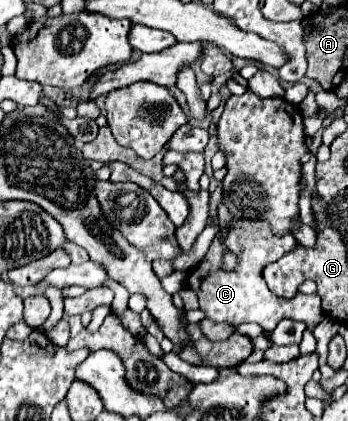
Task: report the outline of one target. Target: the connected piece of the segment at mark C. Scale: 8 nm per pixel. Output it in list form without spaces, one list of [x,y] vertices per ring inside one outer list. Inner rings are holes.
[[[237,221],[231,225],[231,231],[225,239],[225,243],[217,243],[217,237],[213,239],[213,245],[205,259],[199,263],[197,269],[189,277],[197,277],[197,295],[199,295],[199,309],[205,311],[205,315],[215,323],[227,323],[227,325],[241,325],[241,323],[259,323],[265,331],[273,331],[281,319],[295,319],[307,323],[309,329],[319,325],[325,317],[321,309],[319,295],[303,295],[295,293],[295,297],[285,299],[277,297],[273,291],[269,291],[263,269],[271,263],[271,259],[281,259],[285,253],[291,253],[297,247],[297,239],[293,235],[285,237],[273,237],[269,233],[269,225],[261,225],[261,221]],[[227,247],[229,251],[235,251],[239,255],[239,265],[233,271],[221,271],[217,267],[217,261],[221,257],[221,249]]]

